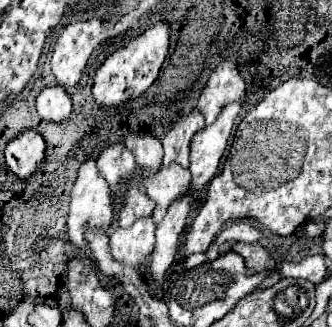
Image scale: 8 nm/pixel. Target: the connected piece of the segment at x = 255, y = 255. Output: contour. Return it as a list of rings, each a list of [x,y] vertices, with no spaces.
[[[237,243],[237,245],[233,245],[231,249],[245,257],[249,275],[251,275],[253,271],[263,271],[263,269],[273,269],[273,267],[275,267],[275,259],[273,259],[273,257],[267,253],[267,249],[261,247],[261,245]]]

